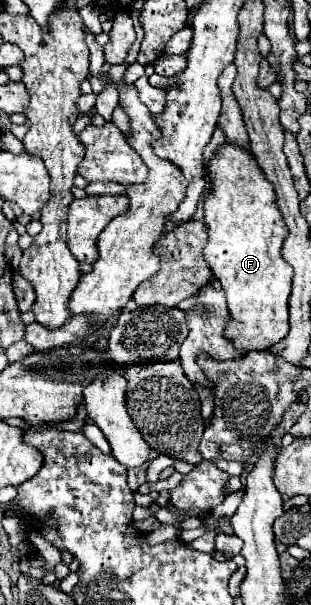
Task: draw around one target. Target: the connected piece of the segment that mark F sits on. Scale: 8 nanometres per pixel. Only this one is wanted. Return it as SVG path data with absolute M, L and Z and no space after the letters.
M224 142L216 148L210 164L208 164L212 188L204 200L204 222L208 226L208 244L204 248L204 258L214 272L214 278L220 280L232 320L226 326L226 338L234 342L238 350L268 350L284 334L288 334L288 296L292 282L292 266L282 258L282 242L288 234L284 226L282 214L276 206L276 194L272 182L268 182L264 170L256 162L256 156L250 154L248 148L232 142Z

